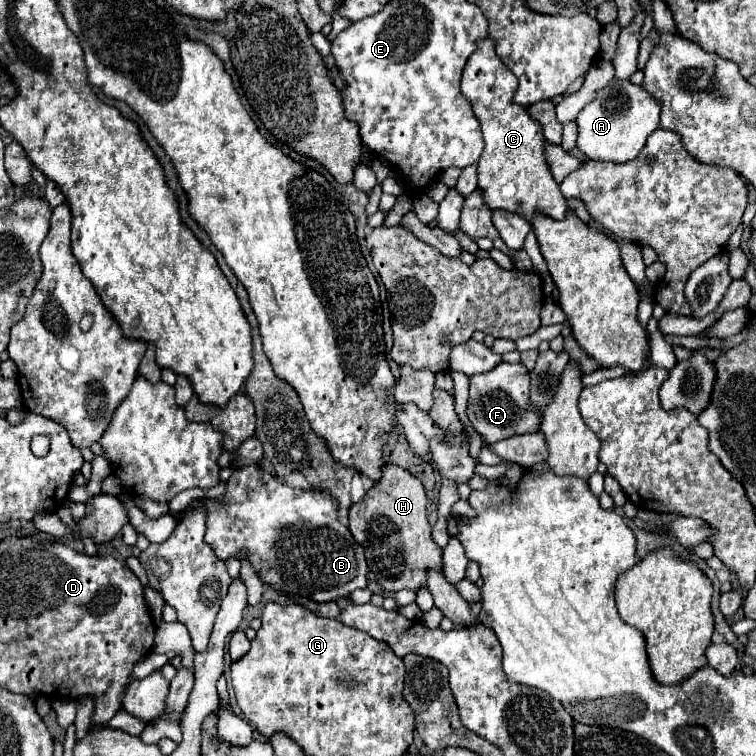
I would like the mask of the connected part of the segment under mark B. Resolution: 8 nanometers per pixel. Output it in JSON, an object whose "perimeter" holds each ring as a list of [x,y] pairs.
{"perimeter":[[[256,464],[254,466],[246,466],[242,470],[234,470],[230,480],[226,482],[226,492],[218,498],[218,500],[204,500],[204,508],[206,508],[206,544],[214,550],[214,554],[222,560],[228,560],[228,558],[238,558],[238,560],[248,560],[252,564],[252,568],[256,570],[258,578],[264,582],[264,584],[270,584],[270,586],[276,586],[280,594],[284,596],[290,596],[290,598],[296,598],[296,596],[302,596],[302,598],[310,598],[310,600],[316,600],[316,602],[332,602],[332,600],[338,600],[338,598],[344,598],[348,596],[350,592],[354,592],[356,588],[366,588],[366,572],[368,572],[368,564],[366,564],[366,558],[364,558],[364,550],[362,546],[352,538],[350,530],[346,526],[342,526],[336,518],[336,512],[338,512],[338,504],[336,500],[328,494],[328,492],[318,492],[318,490],[294,490],[286,484],[280,484],[276,480],[276,476],[272,476],[270,472],[264,472],[260,470]]]}

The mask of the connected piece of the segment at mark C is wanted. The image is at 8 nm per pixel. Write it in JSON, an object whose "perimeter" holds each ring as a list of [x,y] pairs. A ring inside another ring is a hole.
{"perimeter":[[[482,40],[474,56],[470,56],[460,84],[462,96],[472,104],[472,112],[480,122],[486,144],[478,162],[478,190],[482,190],[482,198],[490,210],[520,214],[528,222],[532,222],[534,212],[562,220],[568,204],[544,160],[542,128],[538,128],[526,108],[512,102],[516,88],[518,80],[498,58],[494,40]]]}

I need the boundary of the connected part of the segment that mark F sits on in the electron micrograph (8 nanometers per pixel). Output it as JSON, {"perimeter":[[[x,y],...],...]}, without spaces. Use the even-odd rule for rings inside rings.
{"perimeter":[[[502,362],[486,374],[470,378],[470,398],[468,398],[468,418],[472,426],[480,432],[486,444],[510,438],[514,434],[538,432],[540,416],[530,408],[530,374],[522,364]]]}

